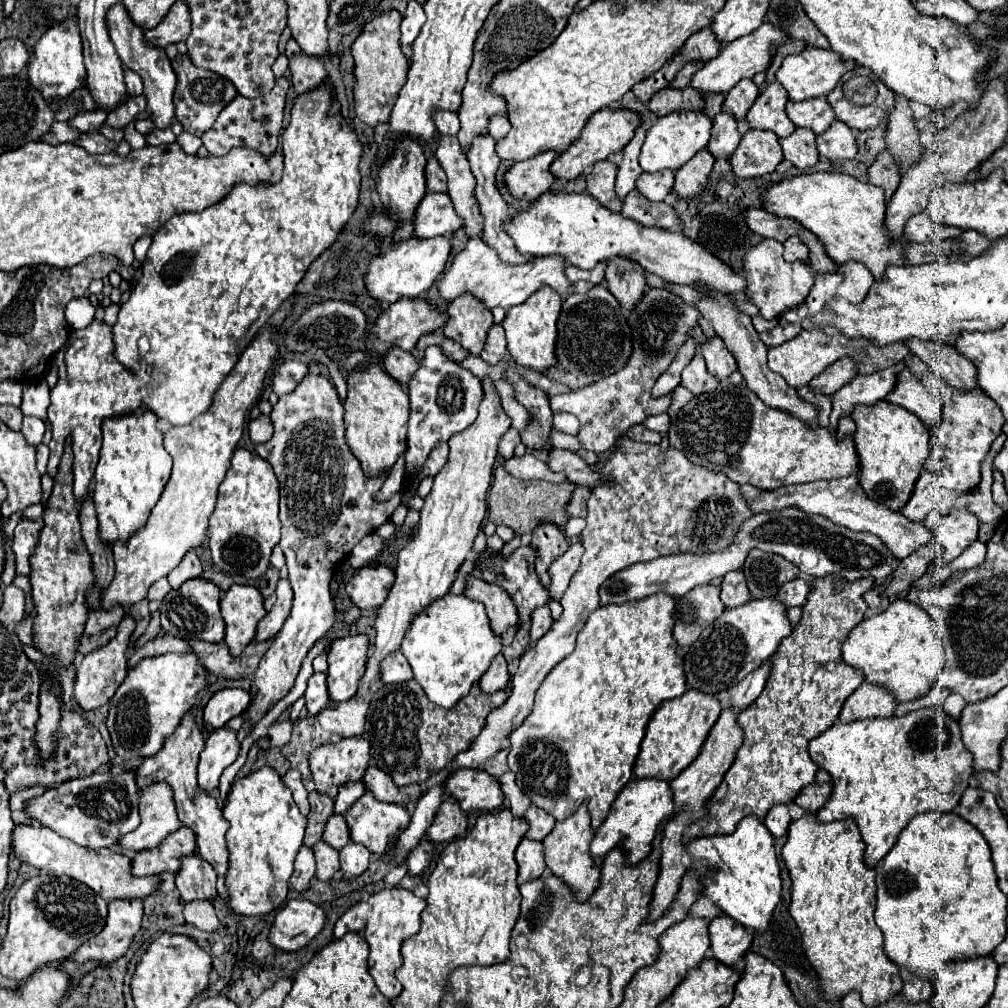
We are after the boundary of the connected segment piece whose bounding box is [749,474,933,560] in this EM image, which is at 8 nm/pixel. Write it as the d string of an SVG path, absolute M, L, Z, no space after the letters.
M855 474L837 478L837 480L817 480L817 482L809 482L809 484L793 484L787 488L777 488L777 490L765 492L759 500L753 500L749 504L751 504L753 514L795 506L807 514L821 514L849 530L875 534L883 544L887 544L887 548L891 550L891 554L897 560L911 556L911 552L915 552L919 546L927 544L933 538L933 530L927 528L923 522L911 522L905 516L901 516L901 512L891 512L891 510L887 510L885 504L879 504L875 500L871 502L865 496L865 492L861 490Z

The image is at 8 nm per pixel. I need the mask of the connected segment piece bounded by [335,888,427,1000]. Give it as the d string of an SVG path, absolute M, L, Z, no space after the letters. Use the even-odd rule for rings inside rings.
M393 888L393 890L381 890L377 894L373 894L367 902L359 902L355 906L351 906L335 924L335 938L341 938L341 922L345 922L347 916L353 930L361 932L365 936L365 940L371 946L369 952L369 972L377 984L377 988L381 990L381 994L385 998L397 998L401 992L401 984L395 980L395 970L401 966L401 944L403 940L415 936L419 932L419 922L421 922L421 912L425 910L427 902L425 898L415 896L411 890L401 890L401 888ZM389 926L397 926L397 928L389 928Z

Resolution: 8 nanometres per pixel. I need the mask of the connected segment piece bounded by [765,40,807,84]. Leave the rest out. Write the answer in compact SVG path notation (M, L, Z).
M789 40L789 44L783 44L783 48L779 48L779 52L775 52L775 58L773 58L773 62L771 62L769 70L767 70L765 84L771 84L771 82L777 80L777 78L775 78L775 72L779 70L779 66L781 66L781 62L783 62L785 56L789 56L789 54L799 54L805 46L807 46L807 42L803 42L803 40Z

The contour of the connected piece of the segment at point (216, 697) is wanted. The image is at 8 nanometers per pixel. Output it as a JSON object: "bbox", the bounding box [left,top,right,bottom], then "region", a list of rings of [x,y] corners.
{"bbox":[203,688,251,732],"region":[[[225,688],[225,690],[215,692],[203,712],[205,728],[209,732],[219,730],[231,718],[243,714],[247,710],[249,702],[251,702],[251,696],[241,688]]]}

